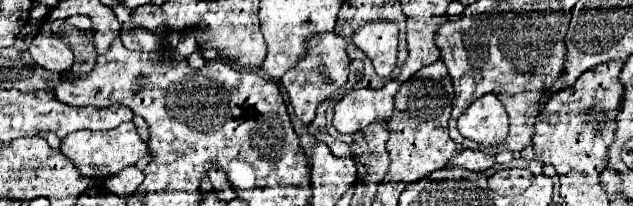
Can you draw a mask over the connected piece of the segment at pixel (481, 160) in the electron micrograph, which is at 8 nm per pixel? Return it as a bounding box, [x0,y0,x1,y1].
[449,149,495,171]

